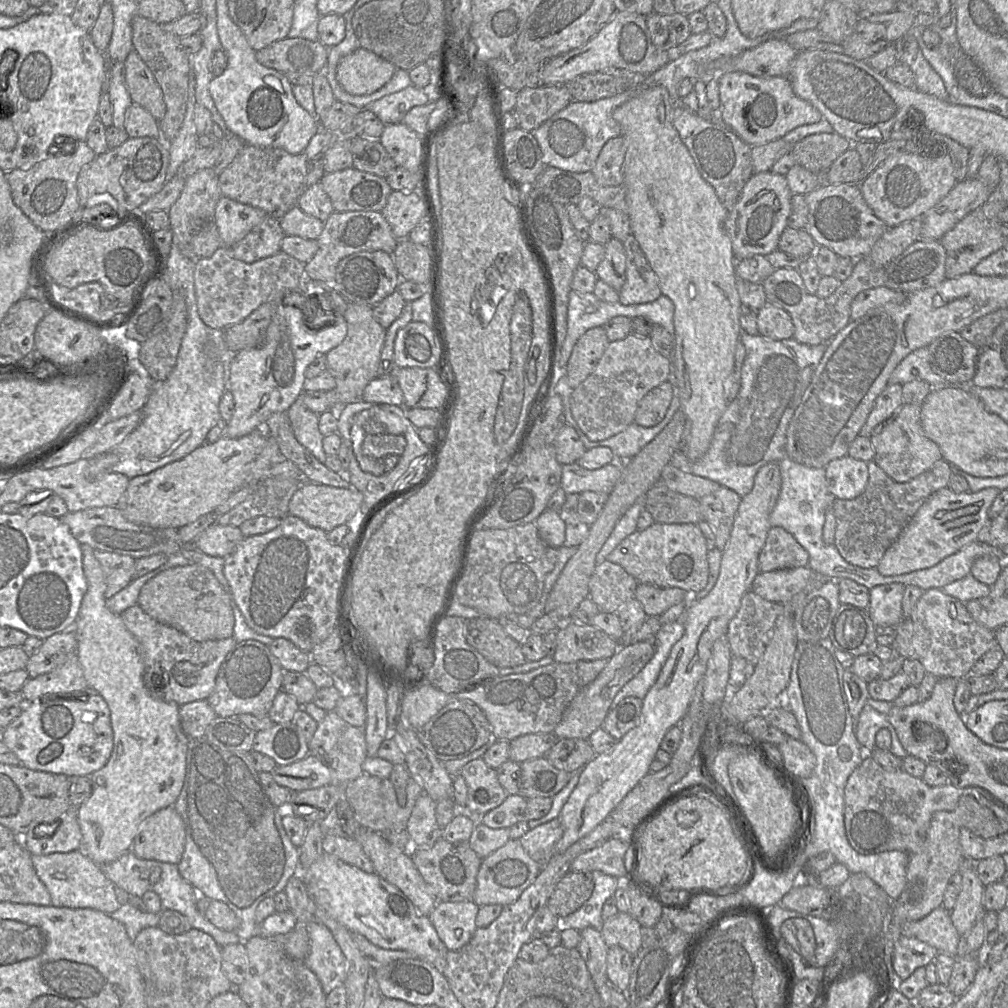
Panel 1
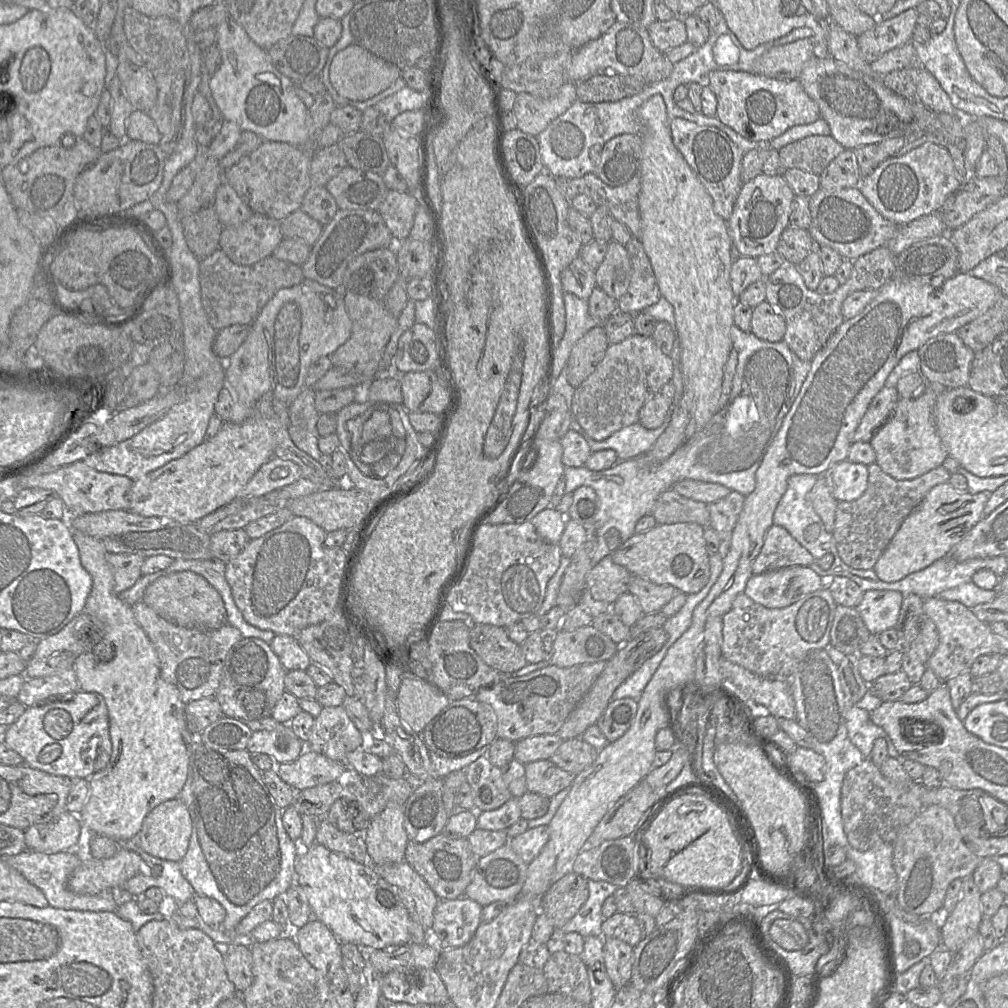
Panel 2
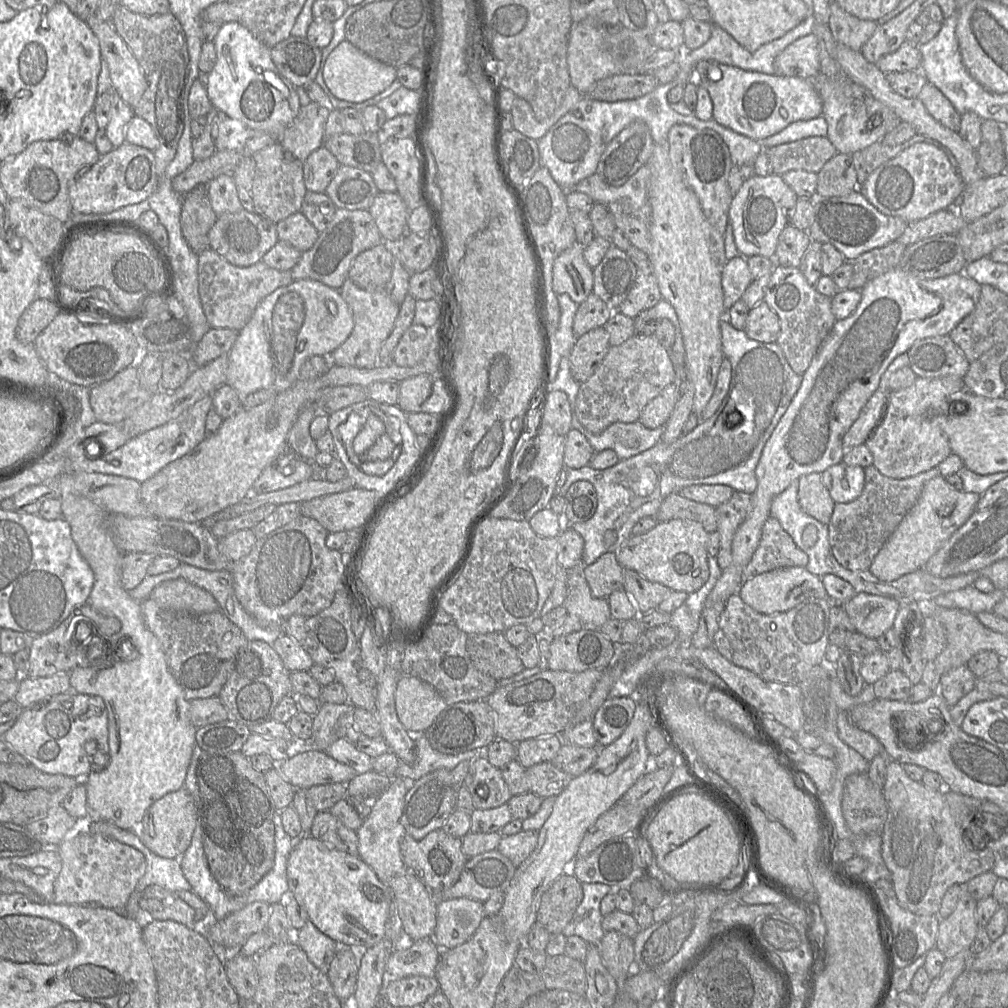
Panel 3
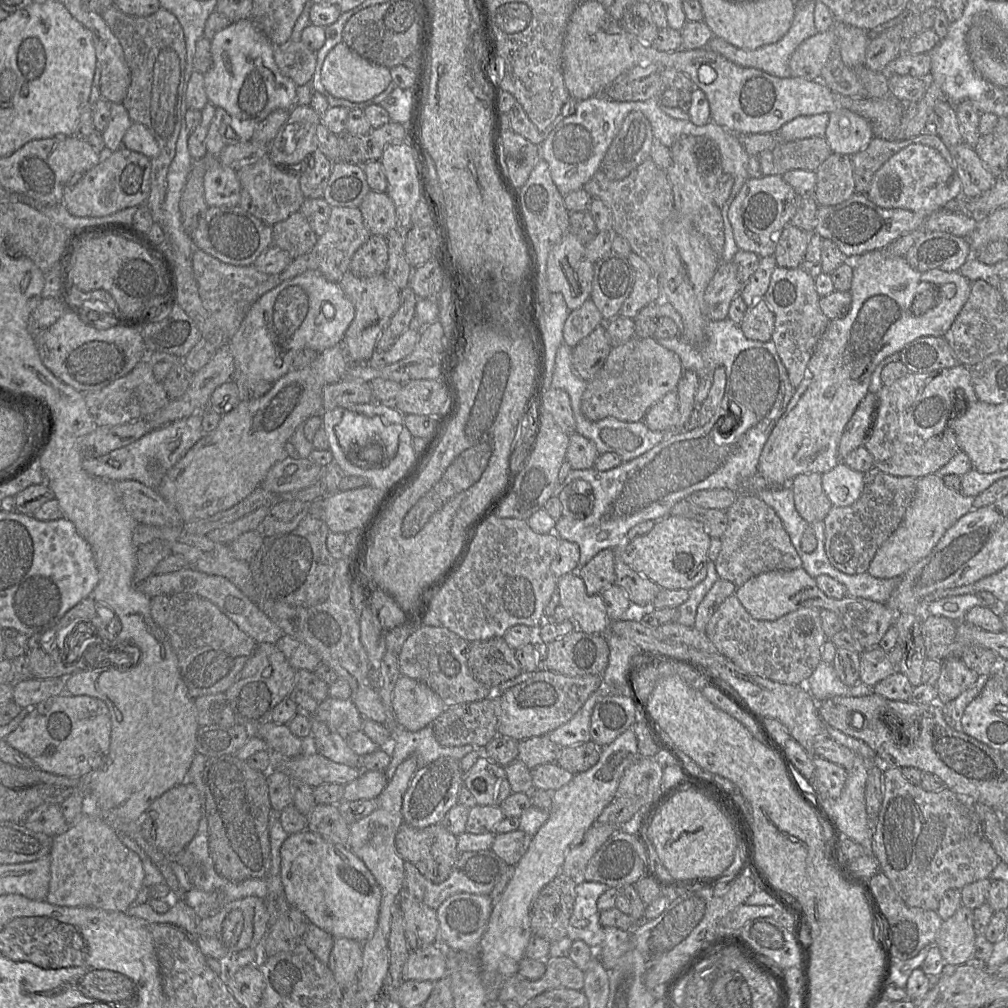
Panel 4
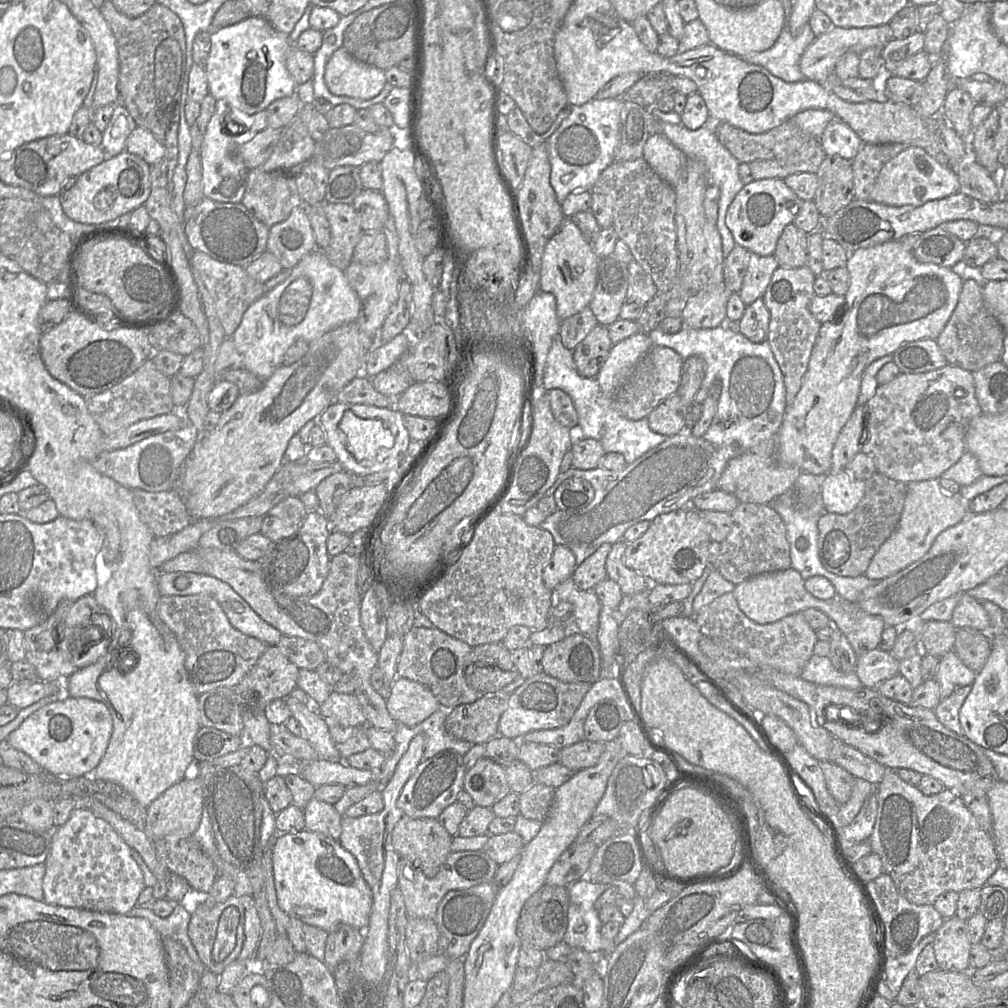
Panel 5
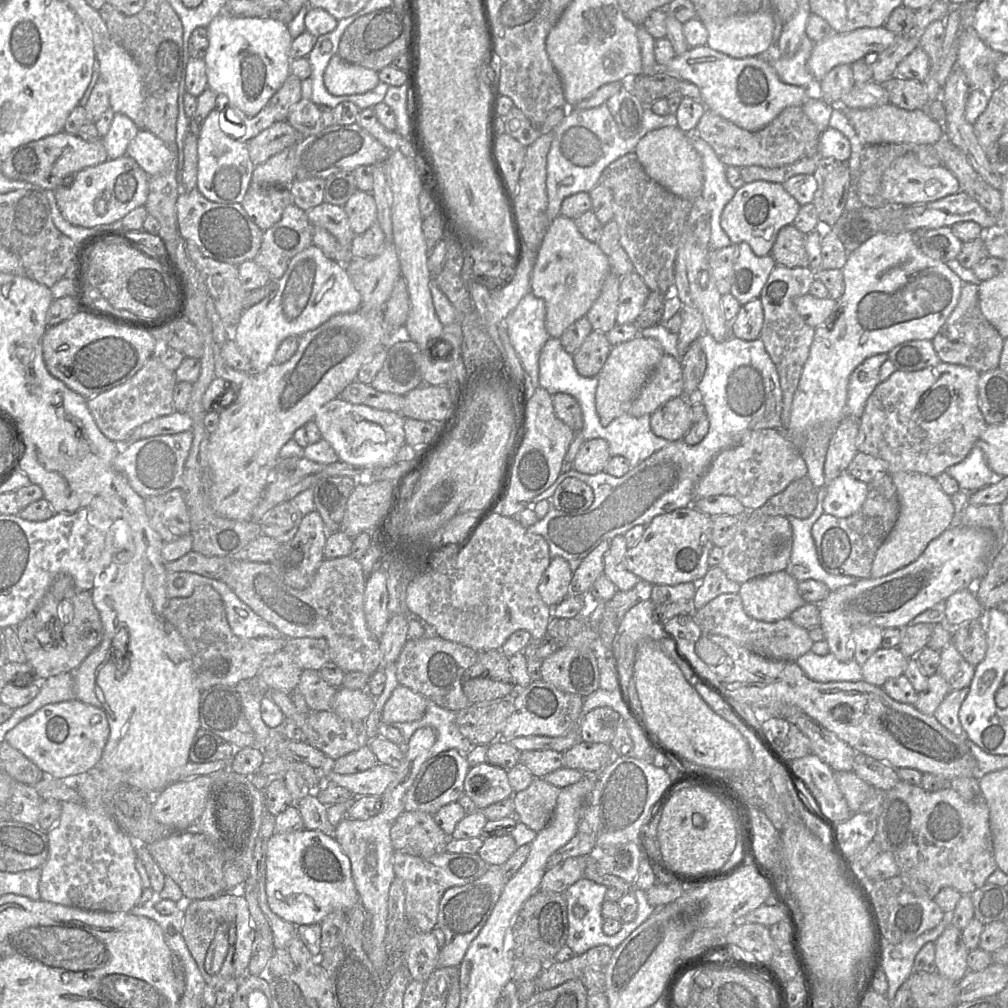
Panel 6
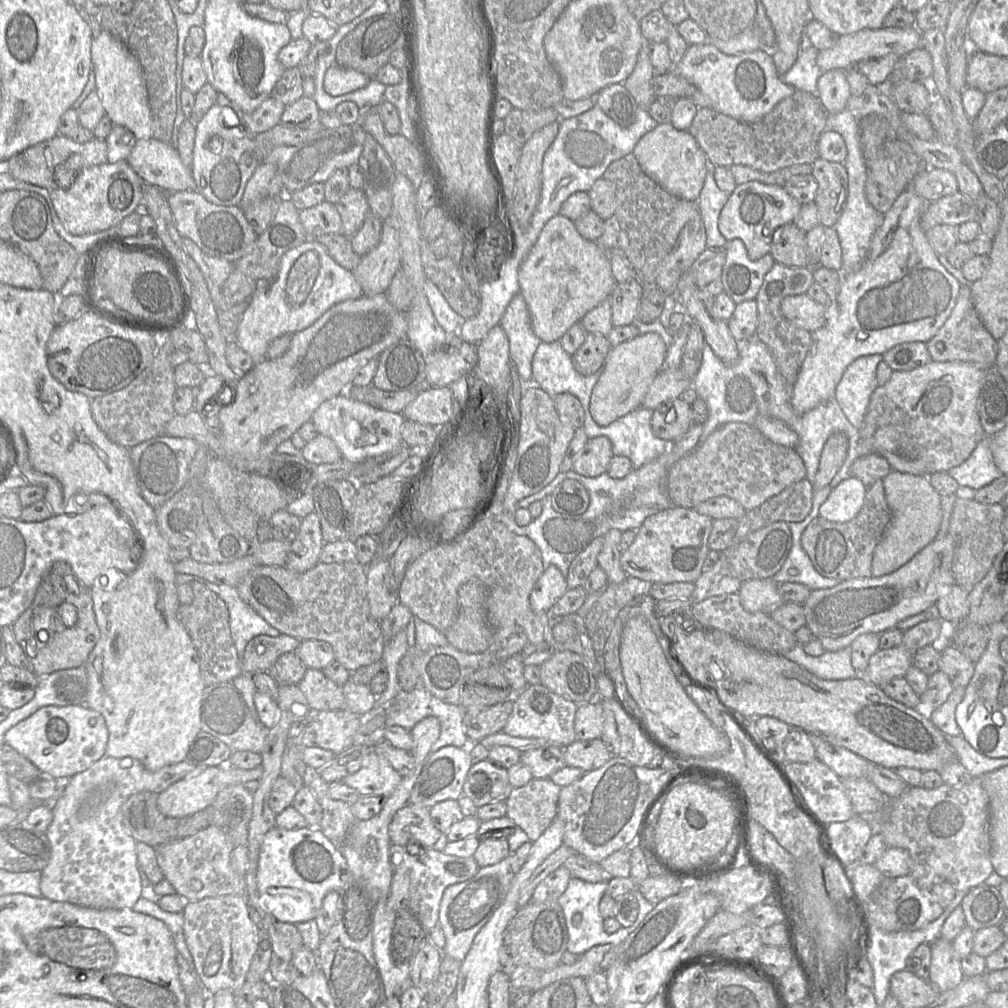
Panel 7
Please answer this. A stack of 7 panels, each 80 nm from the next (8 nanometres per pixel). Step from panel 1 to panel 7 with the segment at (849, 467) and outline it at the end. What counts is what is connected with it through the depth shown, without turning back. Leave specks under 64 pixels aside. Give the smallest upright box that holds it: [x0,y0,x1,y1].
[819,475,867,523]

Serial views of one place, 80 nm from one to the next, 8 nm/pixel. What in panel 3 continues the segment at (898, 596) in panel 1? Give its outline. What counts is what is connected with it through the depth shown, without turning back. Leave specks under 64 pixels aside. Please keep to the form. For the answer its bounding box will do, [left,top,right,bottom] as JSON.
[839,593,900,639]

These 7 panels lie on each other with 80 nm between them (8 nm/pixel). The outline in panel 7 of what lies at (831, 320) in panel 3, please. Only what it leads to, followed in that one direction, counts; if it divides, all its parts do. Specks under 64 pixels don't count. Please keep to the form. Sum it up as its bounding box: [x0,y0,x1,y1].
[755,263,814,387]

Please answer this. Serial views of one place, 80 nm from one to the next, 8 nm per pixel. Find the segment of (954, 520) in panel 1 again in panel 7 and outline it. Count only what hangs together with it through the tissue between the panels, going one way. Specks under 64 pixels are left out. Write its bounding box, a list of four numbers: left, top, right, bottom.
[873,470,942,577]

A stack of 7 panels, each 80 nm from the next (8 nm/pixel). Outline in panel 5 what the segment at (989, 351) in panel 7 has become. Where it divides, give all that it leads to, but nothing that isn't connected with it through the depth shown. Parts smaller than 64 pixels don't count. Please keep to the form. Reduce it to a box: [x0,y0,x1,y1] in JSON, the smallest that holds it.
[936,279,1006,372]

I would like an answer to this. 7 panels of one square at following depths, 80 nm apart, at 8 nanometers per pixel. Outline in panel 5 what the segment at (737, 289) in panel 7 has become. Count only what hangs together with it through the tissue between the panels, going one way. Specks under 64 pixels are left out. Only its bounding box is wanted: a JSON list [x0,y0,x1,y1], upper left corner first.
[738,253,778,305]

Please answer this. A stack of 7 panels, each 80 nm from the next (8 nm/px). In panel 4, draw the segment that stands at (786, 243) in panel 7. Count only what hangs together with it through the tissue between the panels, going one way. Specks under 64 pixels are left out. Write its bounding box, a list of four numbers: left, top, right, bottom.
[773,224,810,268]

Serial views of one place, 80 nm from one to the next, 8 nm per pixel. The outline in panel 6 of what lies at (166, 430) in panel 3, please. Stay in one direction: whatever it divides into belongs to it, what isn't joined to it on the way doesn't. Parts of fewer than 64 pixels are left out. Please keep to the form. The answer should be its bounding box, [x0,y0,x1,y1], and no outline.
[113,430,192,499]

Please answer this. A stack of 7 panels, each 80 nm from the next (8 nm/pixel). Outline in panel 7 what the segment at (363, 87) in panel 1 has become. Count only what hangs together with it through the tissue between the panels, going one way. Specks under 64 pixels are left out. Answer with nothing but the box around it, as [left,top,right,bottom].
[324,64,370,96]

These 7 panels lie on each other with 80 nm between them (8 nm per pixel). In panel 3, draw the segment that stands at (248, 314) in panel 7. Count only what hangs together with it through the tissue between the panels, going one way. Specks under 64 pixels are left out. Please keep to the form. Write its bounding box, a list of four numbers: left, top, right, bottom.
[226,279,354,407]

